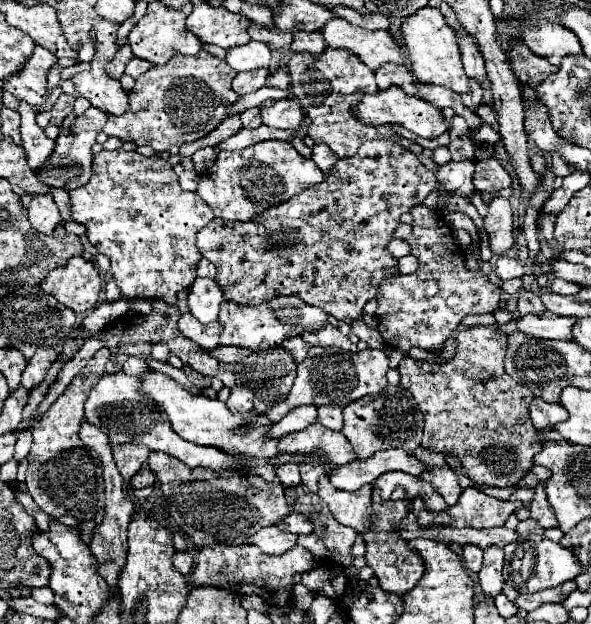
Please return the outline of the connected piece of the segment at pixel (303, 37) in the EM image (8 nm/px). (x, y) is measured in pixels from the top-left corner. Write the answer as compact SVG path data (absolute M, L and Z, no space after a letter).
M293 30L293 42L291 42L291 50L309 50L311 54L321 54L325 48L323 36L319 32L305 32L305 30Z

